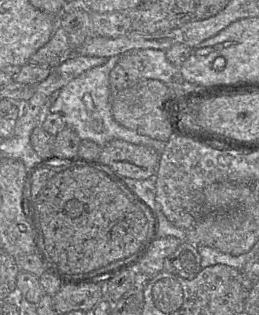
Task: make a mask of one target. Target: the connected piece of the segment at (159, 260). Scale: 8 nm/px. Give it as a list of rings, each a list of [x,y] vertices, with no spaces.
[[[173,236],[157,237],[146,253],[136,263],[135,274],[141,273],[154,277],[163,270],[165,259],[180,245],[181,241]]]

